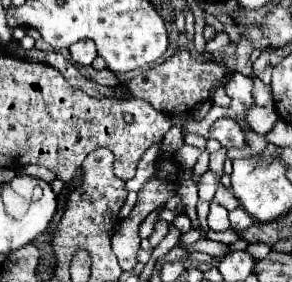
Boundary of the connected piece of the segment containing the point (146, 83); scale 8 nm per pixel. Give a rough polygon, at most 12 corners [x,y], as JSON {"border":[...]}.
{"border":[[188,46],[124,88],[166,114],[206,102],[230,74]]}

